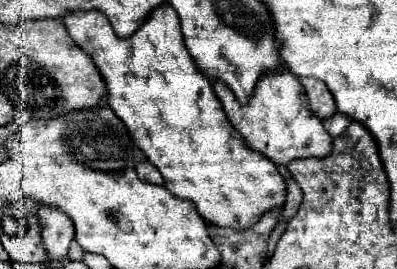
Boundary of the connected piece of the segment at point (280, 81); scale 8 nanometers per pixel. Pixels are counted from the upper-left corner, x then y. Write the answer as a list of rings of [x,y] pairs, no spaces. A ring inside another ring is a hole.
[[[283,72],[283,74],[267,74],[259,80],[255,94],[251,96],[247,106],[241,106],[233,92],[217,82],[213,84],[213,90],[217,98],[223,104],[223,110],[227,114],[227,120],[231,126],[241,132],[245,144],[269,158],[273,164],[289,166],[289,162],[297,158],[325,158],[331,152],[331,142],[333,138],[327,134],[323,128],[321,118],[317,118],[307,102],[305,90],[297,76]]]

